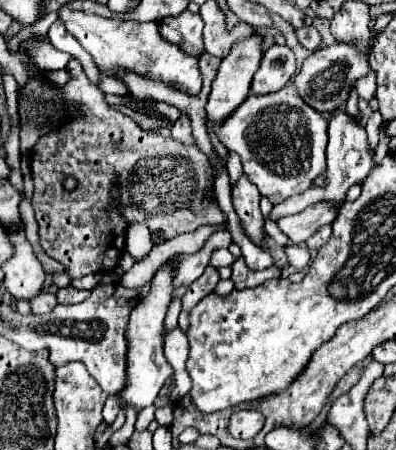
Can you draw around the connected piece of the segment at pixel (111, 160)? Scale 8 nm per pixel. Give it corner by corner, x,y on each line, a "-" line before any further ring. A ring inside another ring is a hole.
72,59
68,69
72,73
72,81
64,85
64,95
80,107
82,117
70,121
58,131
48,133
48,137
40,137
30,155
30,169
34,177
32,207
40,227
40,245
52,259
68,267
68,275
72,279
84,277
88,273
112,271
124,251
124,235
132,221
146,223
150,231
160,229
166,239
192,231
202,223
226,221
226,213
218,207
218,201
210,197
212,191
208,183
212,183
212,165
196,145
186,147
166,133
142,131
130,117
106,103
104,93
88,81
78,59
-
70,175
78,179
78,187
74,191
66,191
62,187
62,181
-
114,175
118,175
122,185
122,215
118,213
116,203
108,197
108,183

